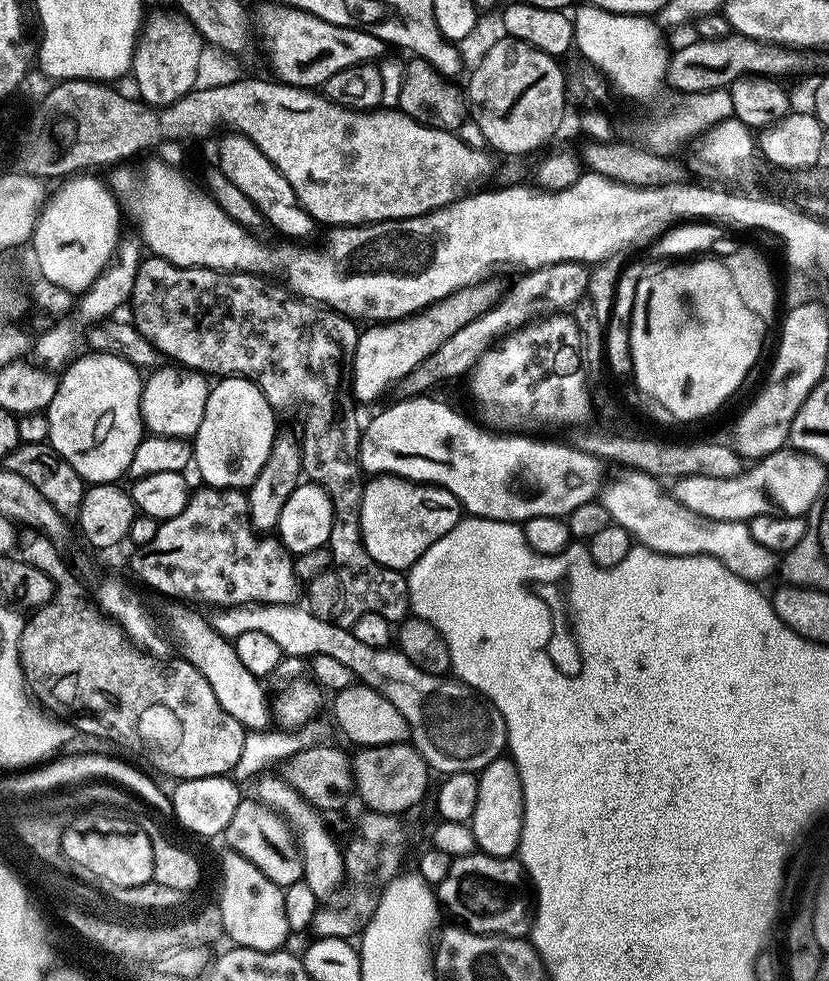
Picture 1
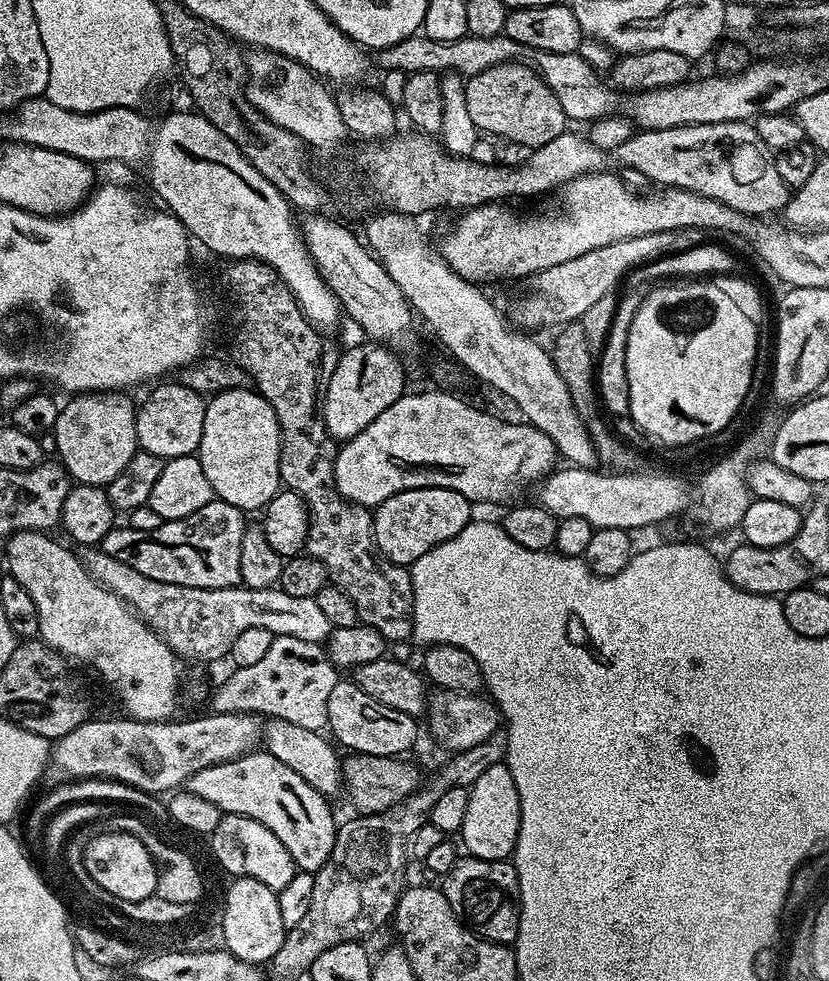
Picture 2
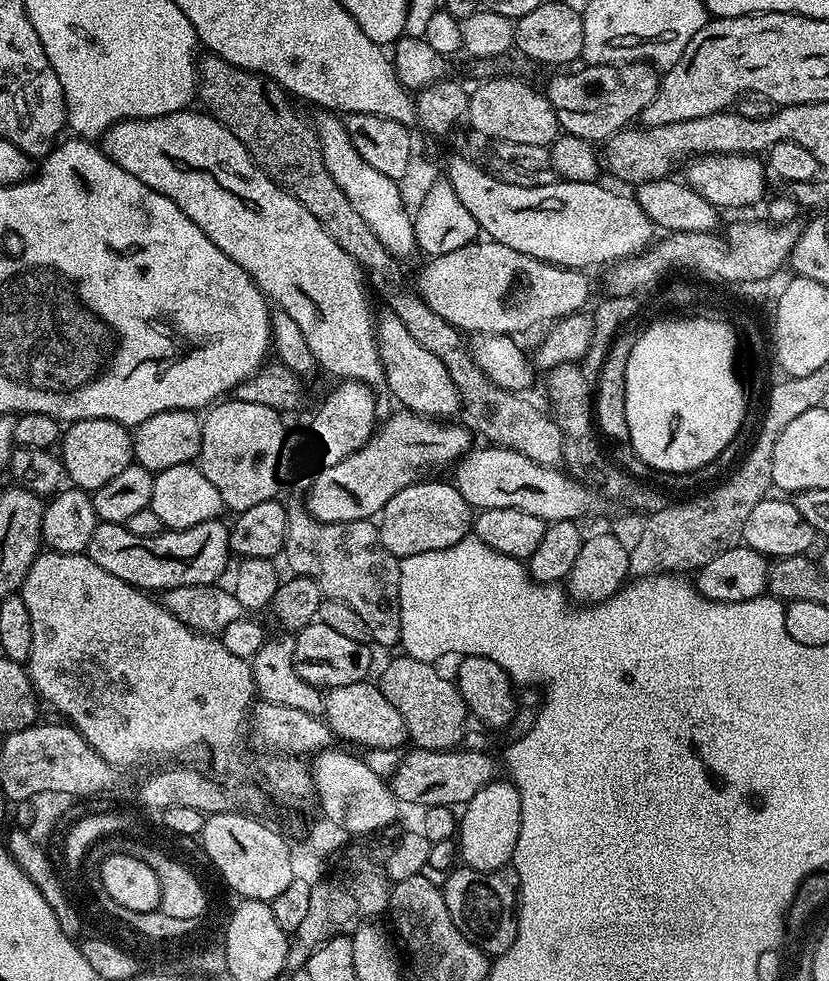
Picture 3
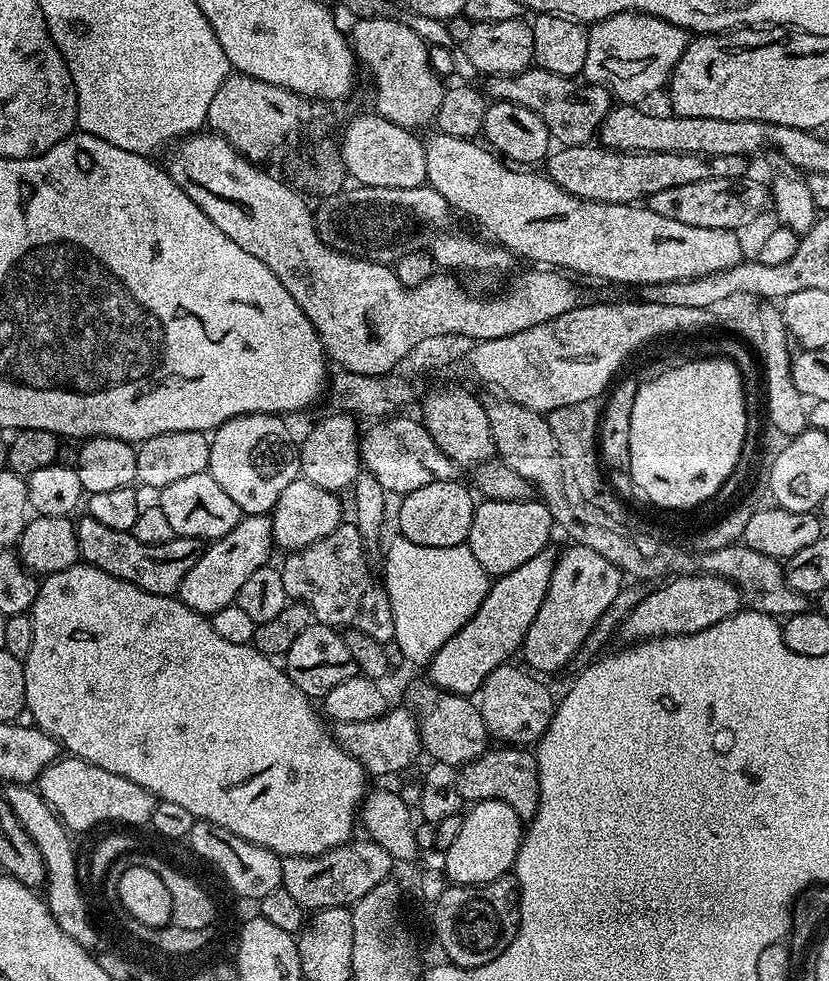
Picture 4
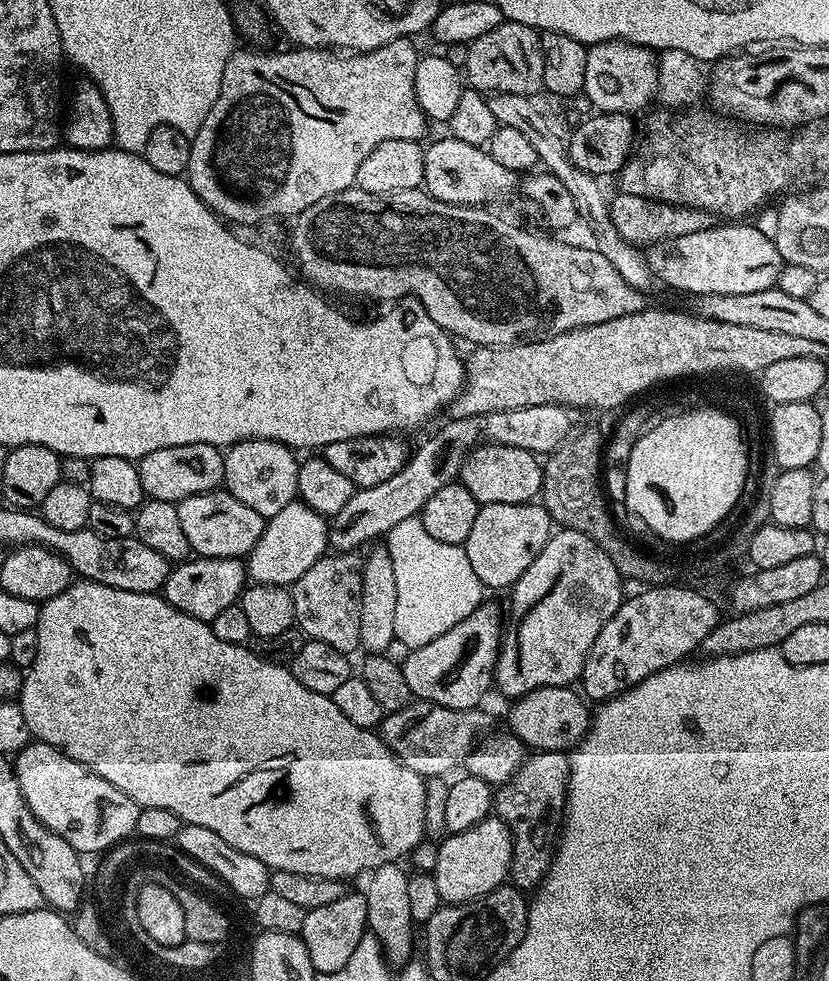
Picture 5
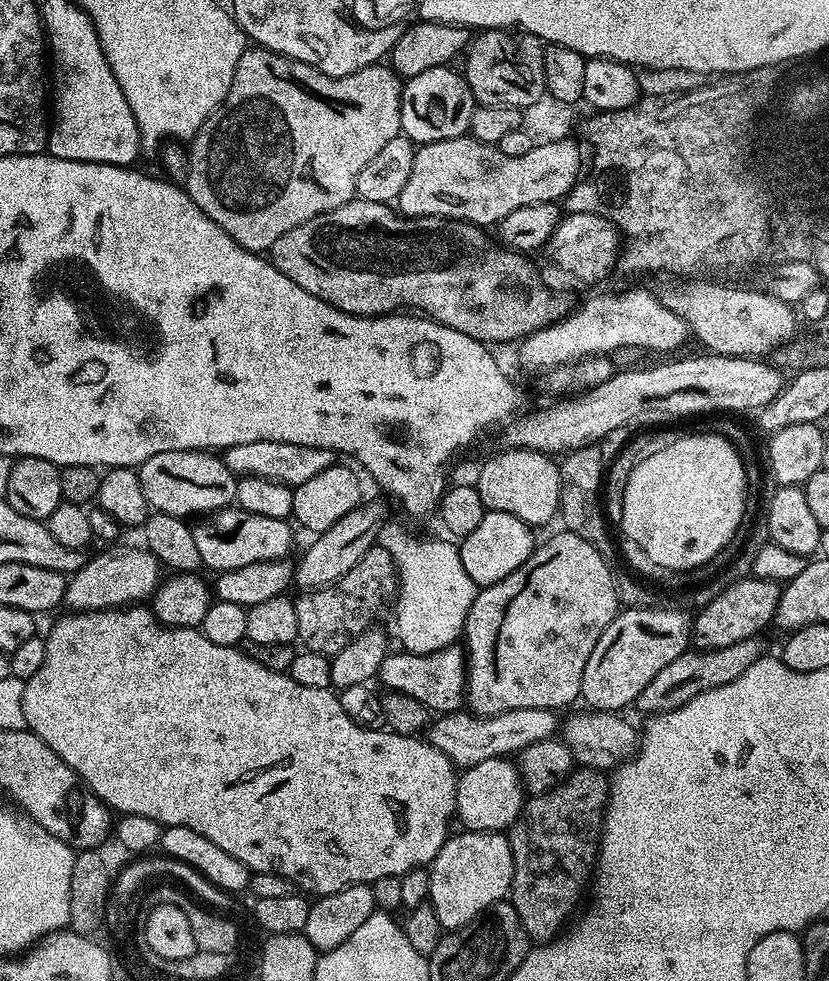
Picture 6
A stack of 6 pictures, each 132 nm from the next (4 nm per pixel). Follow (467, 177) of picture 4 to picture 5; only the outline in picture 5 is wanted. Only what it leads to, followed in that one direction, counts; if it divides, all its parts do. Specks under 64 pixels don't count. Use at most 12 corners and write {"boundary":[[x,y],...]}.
{"boundary":[[728,222],[659,240],[657,281],[692,296],[777,285],[773,239]]}

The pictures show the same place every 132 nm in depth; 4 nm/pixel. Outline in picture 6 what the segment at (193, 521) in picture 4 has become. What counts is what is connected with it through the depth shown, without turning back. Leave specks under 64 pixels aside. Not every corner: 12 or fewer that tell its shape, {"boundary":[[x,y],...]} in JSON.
{"boundary":[[238,506],[203,517],[192,534],[219,574],[285,559],[288,520]]}

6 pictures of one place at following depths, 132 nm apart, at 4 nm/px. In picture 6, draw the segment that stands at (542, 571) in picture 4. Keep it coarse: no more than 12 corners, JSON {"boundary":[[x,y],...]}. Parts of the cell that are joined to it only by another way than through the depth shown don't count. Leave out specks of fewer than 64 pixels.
{"boundary":[[463,647],[396,650],[379,682],[436,714],[461,711]]}

